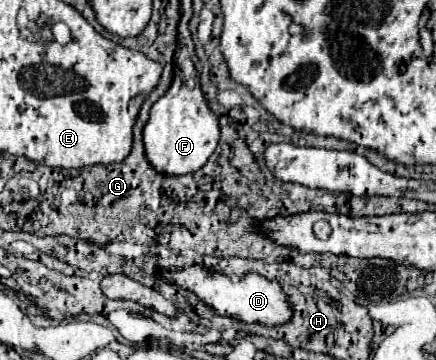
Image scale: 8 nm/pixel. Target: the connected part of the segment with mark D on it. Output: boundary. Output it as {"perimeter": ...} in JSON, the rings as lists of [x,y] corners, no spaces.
{"perimeter":[[[194,264],[180,272],[166,272],[164,278],[172,284],[192,290],[200,300],[204,300],[210,308],[214,308],[222,316],[234,316],[242,322],[260,322],[264,326],[284,324],[292,318],[292,304],[288,304],[288,296],[284,296],[280,284],[270,282],[258,274],[248,274],[244,278],[232,280],[224,274],[210,274],[204,266]]]}

